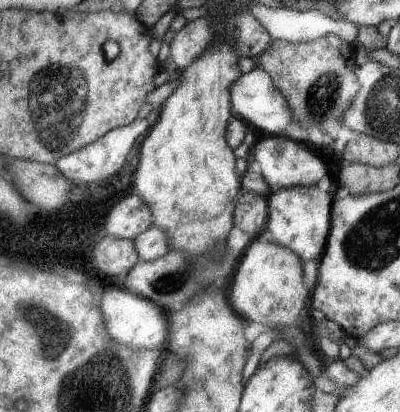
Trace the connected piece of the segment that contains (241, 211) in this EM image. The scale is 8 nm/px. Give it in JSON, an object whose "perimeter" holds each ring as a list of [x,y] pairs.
{"perimeter":[[[248,191],[238,199],[234,218],[238,228],[246,234],[260,234],[266,226],[266,220],[269,220],[269,204],[258,194]]]}

